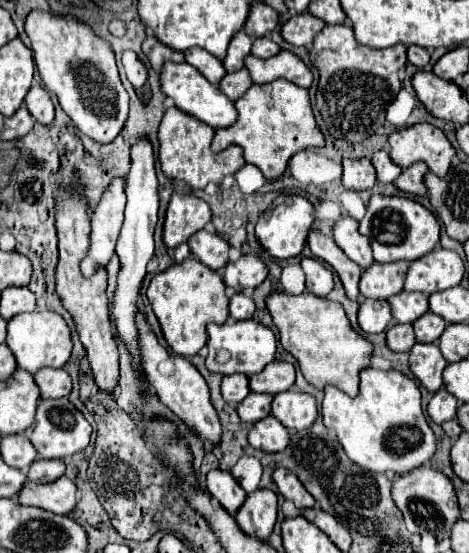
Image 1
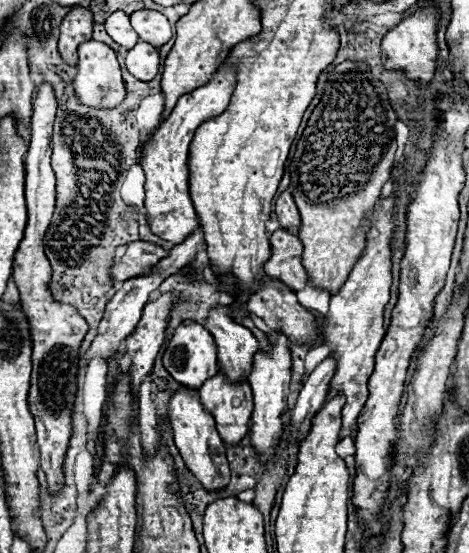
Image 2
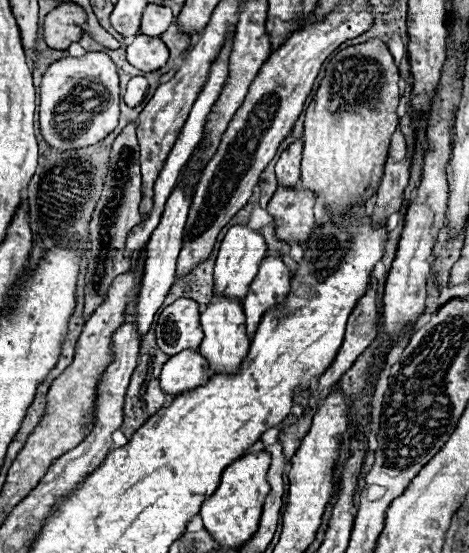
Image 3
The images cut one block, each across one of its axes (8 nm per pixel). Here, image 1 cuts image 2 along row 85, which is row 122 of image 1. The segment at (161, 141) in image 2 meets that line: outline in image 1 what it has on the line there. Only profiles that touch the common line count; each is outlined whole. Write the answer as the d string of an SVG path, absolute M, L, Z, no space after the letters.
M166 62L160 78L162 78L162 92L166 96L174 98L176 106L180 110L188 112L190 116L206 122L212 128L228 128L228 126L232 126L236 122L238 112L234 110L234 102L232 100L226 100L226 96L222 96L222 92L218 92L218 86L212 86L188 62L182 62L182 64L178 64L178 62Z

